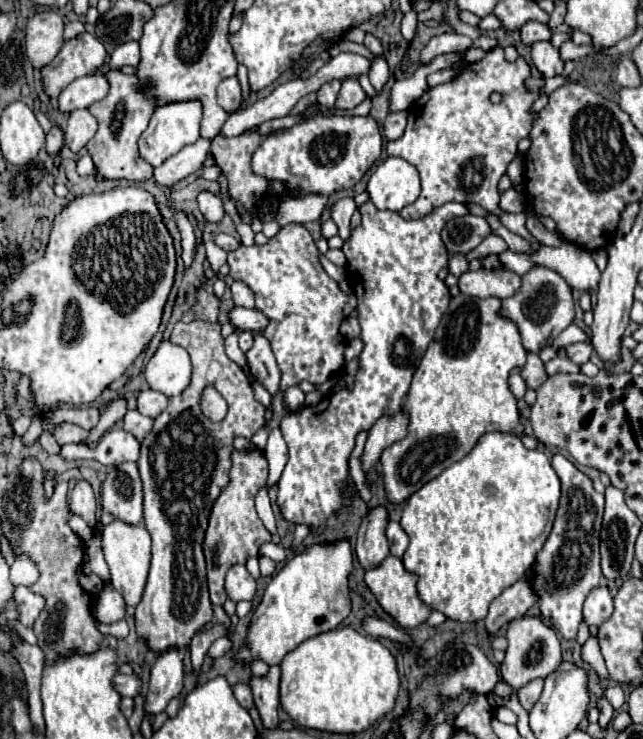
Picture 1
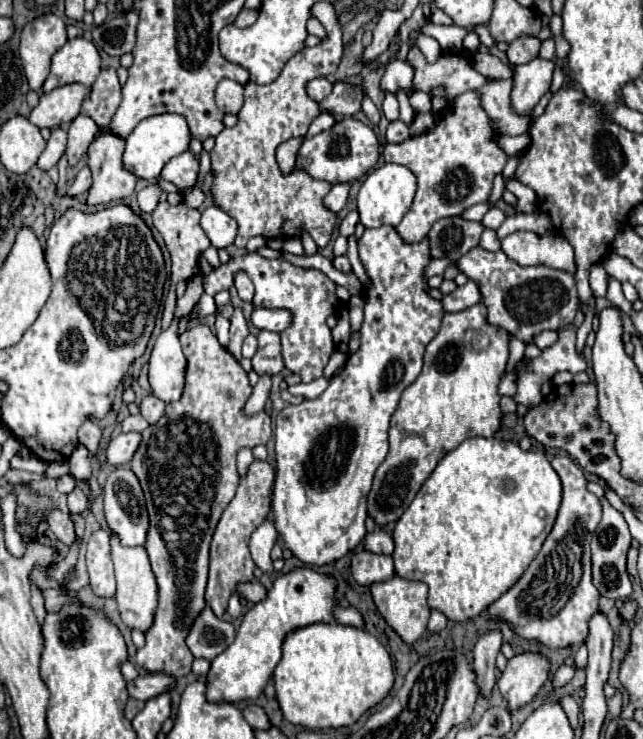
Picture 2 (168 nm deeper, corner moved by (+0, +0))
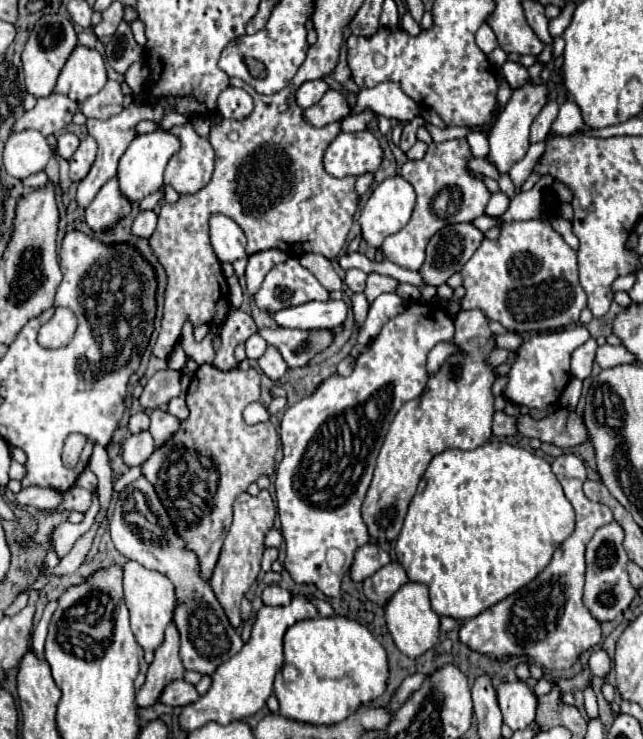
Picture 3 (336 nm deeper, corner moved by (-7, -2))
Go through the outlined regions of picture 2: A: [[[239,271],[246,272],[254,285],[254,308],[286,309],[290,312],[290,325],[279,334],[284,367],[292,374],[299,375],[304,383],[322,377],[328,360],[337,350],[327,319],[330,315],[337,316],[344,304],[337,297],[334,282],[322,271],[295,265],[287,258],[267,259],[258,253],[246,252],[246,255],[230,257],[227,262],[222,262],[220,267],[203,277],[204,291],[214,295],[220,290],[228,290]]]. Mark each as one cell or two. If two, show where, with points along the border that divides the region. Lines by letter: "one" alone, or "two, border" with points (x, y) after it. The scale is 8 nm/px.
A: one

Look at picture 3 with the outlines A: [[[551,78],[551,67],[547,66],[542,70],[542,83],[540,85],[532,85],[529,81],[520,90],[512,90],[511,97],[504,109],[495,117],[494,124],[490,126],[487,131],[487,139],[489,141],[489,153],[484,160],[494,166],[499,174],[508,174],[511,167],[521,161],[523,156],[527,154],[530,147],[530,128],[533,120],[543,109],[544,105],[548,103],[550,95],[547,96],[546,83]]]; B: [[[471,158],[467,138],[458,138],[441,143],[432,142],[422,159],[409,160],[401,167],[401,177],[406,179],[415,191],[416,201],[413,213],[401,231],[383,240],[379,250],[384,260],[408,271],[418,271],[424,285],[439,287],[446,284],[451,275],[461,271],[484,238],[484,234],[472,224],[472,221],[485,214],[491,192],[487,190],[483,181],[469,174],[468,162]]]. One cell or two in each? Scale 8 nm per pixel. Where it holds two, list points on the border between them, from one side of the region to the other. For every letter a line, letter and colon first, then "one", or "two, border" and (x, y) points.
A: one
B: two, border (471, 222), (456, 222), (443, 226), (426, 243), (424, 259), (418, 270)

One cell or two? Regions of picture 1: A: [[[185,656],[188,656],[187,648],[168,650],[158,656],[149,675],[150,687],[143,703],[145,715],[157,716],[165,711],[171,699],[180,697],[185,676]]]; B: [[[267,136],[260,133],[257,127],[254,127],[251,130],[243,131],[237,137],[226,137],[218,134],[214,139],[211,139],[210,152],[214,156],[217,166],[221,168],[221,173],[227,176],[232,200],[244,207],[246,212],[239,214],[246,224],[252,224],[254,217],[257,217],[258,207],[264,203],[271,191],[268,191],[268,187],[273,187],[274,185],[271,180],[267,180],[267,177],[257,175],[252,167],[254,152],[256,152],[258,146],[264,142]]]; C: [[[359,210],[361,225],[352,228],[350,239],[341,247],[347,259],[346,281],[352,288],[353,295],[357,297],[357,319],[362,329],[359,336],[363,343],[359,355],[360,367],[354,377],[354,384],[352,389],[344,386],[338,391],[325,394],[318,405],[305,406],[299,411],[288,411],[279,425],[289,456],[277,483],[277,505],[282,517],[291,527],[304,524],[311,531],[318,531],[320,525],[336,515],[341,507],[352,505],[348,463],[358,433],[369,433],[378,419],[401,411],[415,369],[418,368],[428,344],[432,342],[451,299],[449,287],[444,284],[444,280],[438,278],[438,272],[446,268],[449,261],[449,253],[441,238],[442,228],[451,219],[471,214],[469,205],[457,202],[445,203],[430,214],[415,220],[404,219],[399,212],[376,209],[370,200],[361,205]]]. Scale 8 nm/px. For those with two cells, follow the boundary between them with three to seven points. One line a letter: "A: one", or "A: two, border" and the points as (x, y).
A: one
B: one
C: one

